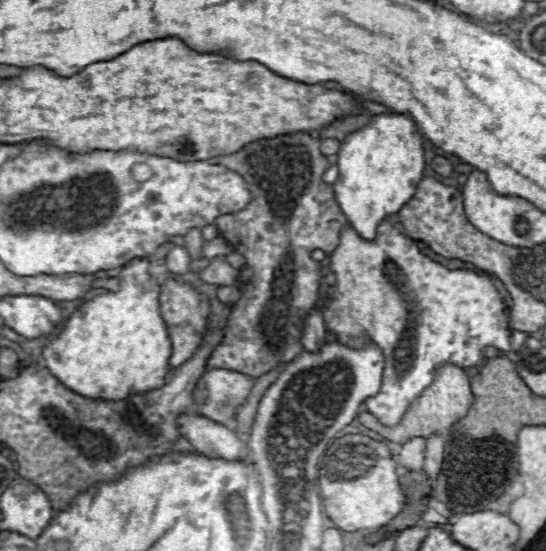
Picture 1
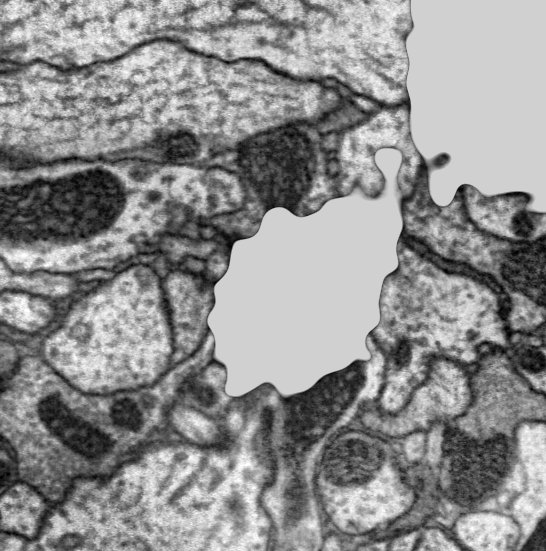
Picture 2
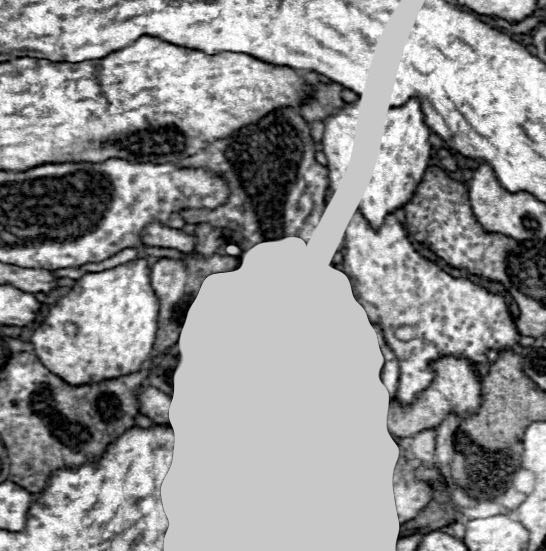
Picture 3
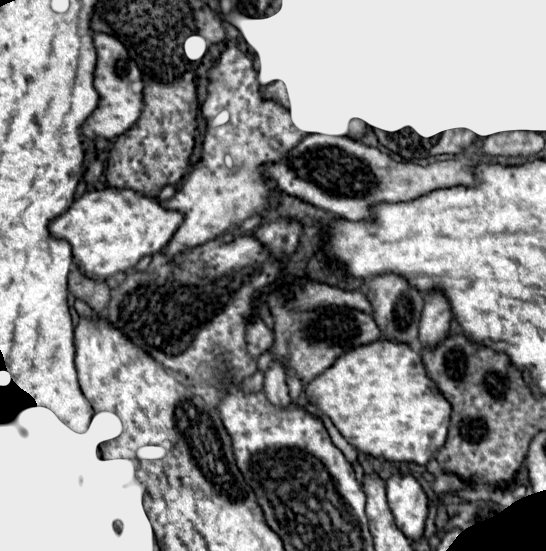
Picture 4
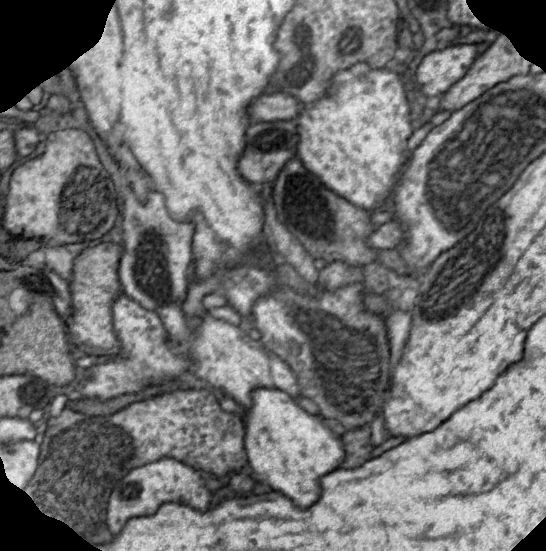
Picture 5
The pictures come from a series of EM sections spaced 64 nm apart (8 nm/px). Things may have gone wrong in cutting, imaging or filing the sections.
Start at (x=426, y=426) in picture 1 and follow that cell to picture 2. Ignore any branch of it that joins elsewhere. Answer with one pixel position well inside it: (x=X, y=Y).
(x=447, y=394)

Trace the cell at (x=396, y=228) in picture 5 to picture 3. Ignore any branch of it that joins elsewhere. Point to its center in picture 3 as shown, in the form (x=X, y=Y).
(x=155, y=235)

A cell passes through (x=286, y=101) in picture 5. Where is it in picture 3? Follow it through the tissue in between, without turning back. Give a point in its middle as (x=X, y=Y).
(x=158, y=407)

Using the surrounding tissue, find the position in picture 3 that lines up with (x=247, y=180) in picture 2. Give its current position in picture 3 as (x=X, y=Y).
(x=236, y=176)

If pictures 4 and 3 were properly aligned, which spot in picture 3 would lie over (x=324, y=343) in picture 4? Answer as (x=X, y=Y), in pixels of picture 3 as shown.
(x=175, y=290)

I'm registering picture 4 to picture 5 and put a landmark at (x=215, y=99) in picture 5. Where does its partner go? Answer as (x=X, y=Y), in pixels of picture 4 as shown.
(x=459, y=282)

